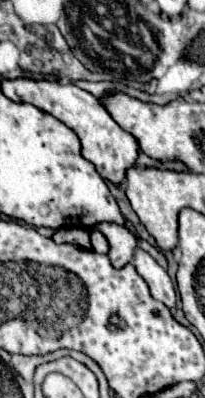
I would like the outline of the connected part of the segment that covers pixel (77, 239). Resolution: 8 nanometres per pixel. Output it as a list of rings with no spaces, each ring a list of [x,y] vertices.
[[[79,227],[57,229],[55,235],[53,235],[53,241],[57,241],[57,243],[71,243],[71,245],[77,245],[81,249],[91,249],[89,231],[87,229],[79,229]]]

